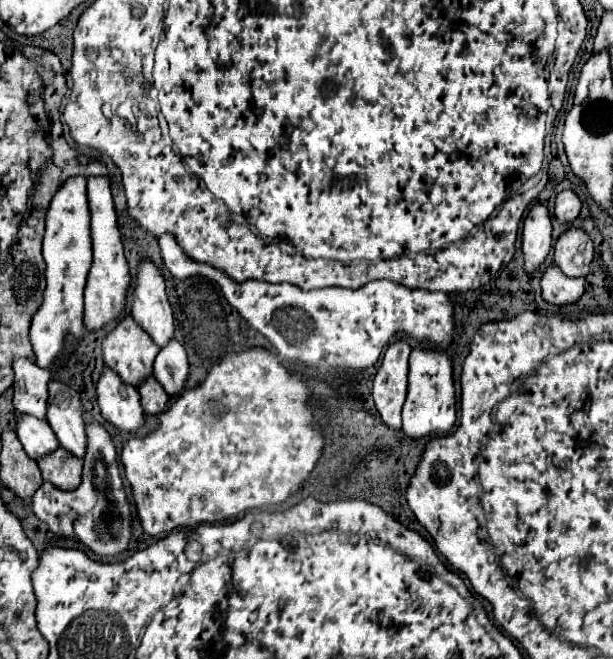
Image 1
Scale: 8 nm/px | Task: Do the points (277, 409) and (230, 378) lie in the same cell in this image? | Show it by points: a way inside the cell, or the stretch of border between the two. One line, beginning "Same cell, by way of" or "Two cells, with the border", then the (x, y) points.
Same cell, by way of (279, 391), (249, 389)

